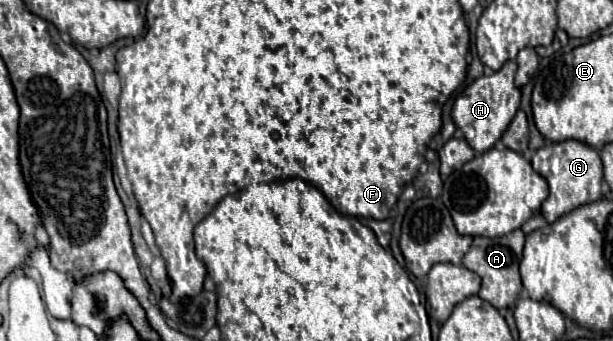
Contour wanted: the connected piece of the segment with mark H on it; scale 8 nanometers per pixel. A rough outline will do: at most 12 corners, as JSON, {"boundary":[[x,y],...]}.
{"boundary":[[516,62],[476,78],[452,120],[478,154],[520,108]]}

